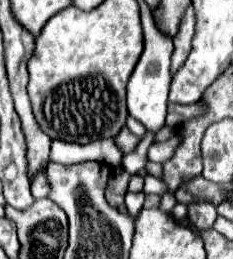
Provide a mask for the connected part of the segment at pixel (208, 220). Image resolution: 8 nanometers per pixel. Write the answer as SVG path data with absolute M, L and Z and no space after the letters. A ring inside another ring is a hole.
M209 200L191 202L191 204L187 204L187 210L189 210L187 218L197 228L211 228L215 218L217 218L217 212L215 212L215 208L213 208L213 204Z

